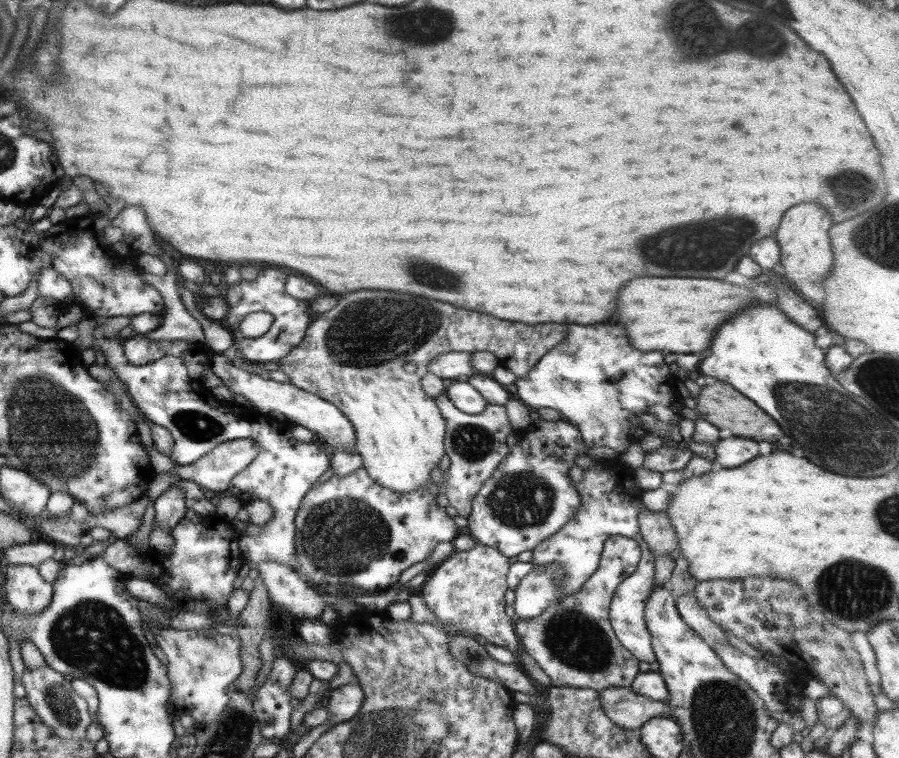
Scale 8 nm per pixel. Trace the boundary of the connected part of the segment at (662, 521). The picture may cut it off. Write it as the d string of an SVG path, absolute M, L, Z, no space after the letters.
M641 505L637 521L641 538L653 558L673 553L678 546L677 535L665 511L651 512Z

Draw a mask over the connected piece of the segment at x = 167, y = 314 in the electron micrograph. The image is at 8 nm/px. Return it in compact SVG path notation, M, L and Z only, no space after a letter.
M175 264L163 276L147 274L141 268L136 272L143 276L146 285L151 286L162 298L164 310L162 311L161 324L146 333L147 339L159 340L184 340L185 342L203 342L203 331L199 322L191 317L181 304L181 299L176 288Z

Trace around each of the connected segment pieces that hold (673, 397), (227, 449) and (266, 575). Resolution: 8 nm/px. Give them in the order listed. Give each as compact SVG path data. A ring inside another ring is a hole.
M569 324L567 326L567 334L565 338L553 346L551 350L546 351L537 362L533 365L533 368L523 376L523 378L516 378L515 380L516 394L515 398L519 399L521 403L531 408L548 408L556 410L564 420L570 425L575 426L581 435L583 444L588 447L592 446L607 446L611 450L615 450L620 456L627 450L631 444L638 443L644 436L666 436L669 439L669 432L671 432L671 426L678 424L681 419L680 409L683 407L681 397L677 393L675 386L679 381L674 379L674 376L667 370L667 365L663 362L663 354L661 352L639 352L635 350L633 346L629 346L629 340L625 338L625 328L621 324L593 324L593 326L577 326L577 324Z
M241 438L220 442L209 452L202 455L195 462L185 466L177 466L170 463L170 458L156 451L152 446L146 449L149 462L155 473L167 472L177 476L179 480L193 482L197 487L206 488L207 490L217 494L226 491L230 482L234 482L235 476L239 471L248 468L249 463L253 461L253 457L259 453L259 444L255 444L251 438Z
M261 562L257 566L257 570L265 589L267 589L267 597L269 597L270 602L281 605L283 610L292 614L293 617L302 620L319 618L325 605L331 600L329 591L327 591L327 595L322 595L322 591L310 586L293 568L285 564Z

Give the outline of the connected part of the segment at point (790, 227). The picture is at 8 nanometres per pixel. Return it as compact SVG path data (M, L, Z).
M809 202L793 206L783 214L779 230L774 232L773 237L779 246L779 264L787 280L807 280L819 284L821 280L829 277L829 270L833 264L828 237L828 230L833 222L829 218L831 216L828 212Z

